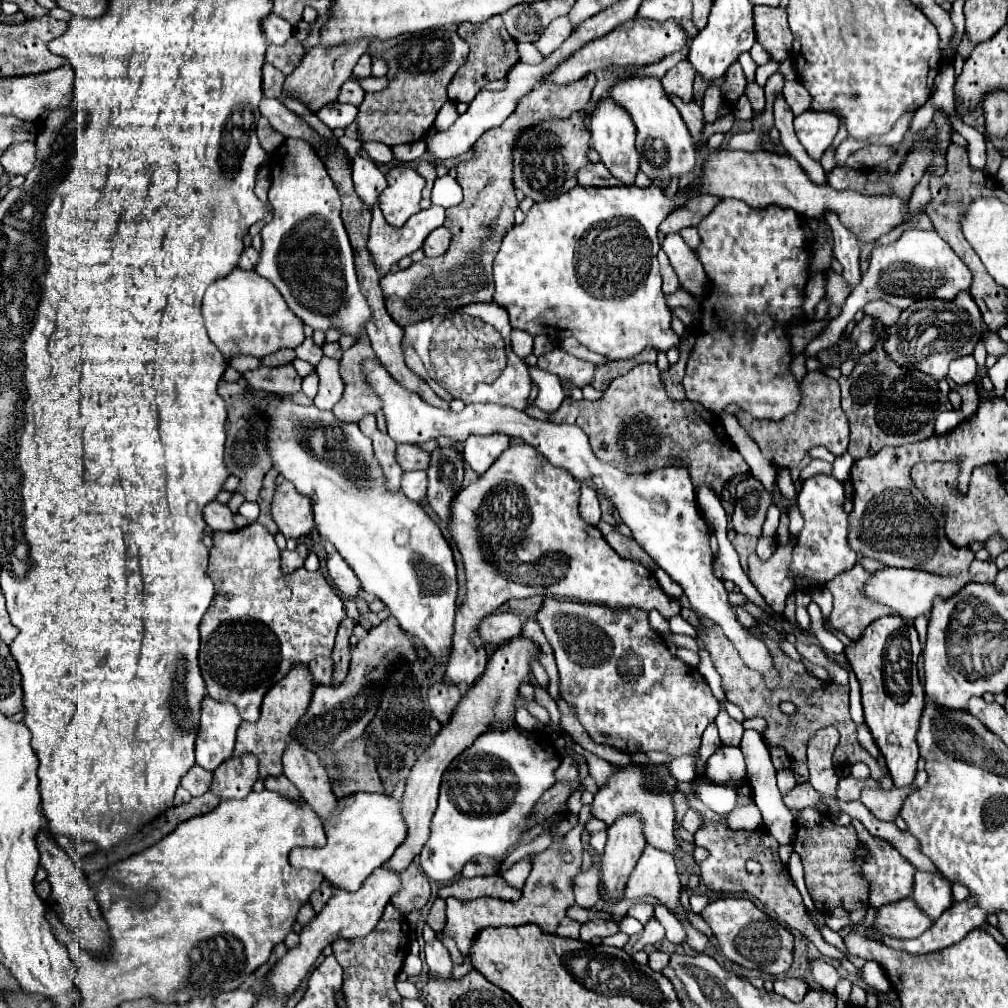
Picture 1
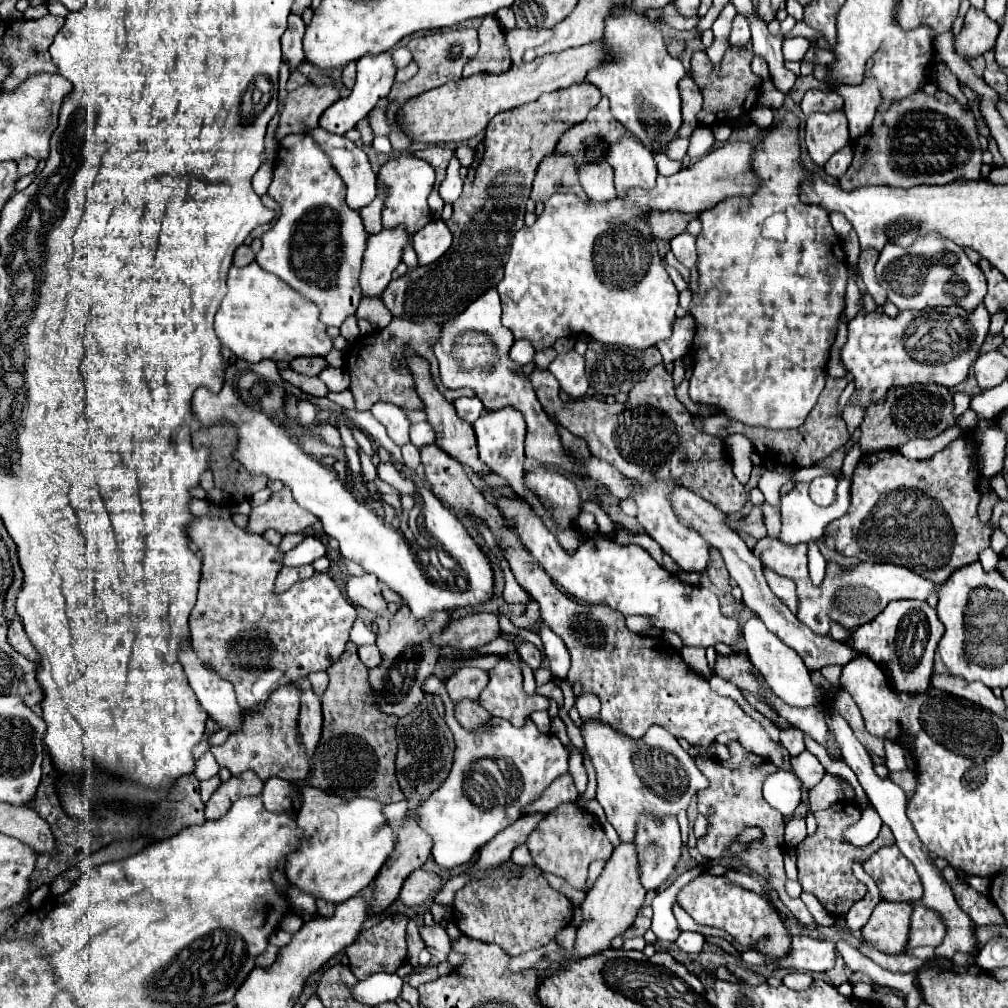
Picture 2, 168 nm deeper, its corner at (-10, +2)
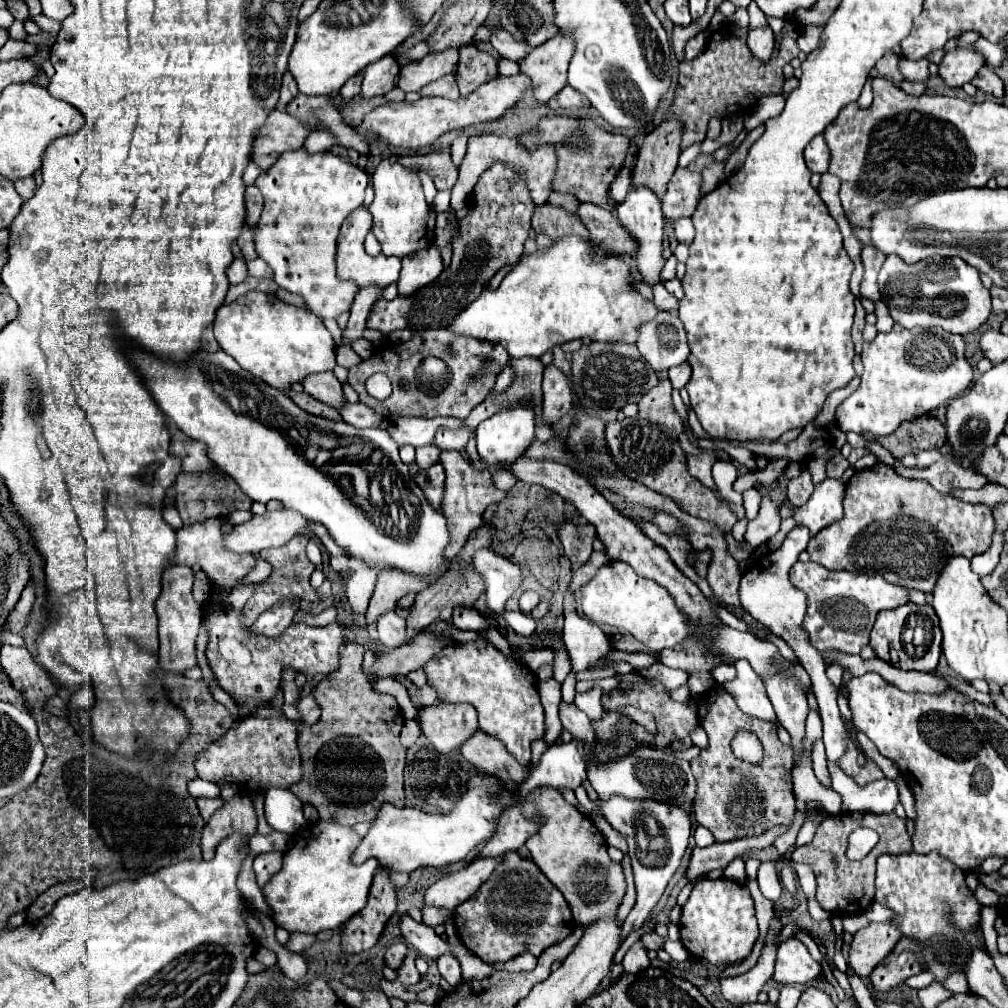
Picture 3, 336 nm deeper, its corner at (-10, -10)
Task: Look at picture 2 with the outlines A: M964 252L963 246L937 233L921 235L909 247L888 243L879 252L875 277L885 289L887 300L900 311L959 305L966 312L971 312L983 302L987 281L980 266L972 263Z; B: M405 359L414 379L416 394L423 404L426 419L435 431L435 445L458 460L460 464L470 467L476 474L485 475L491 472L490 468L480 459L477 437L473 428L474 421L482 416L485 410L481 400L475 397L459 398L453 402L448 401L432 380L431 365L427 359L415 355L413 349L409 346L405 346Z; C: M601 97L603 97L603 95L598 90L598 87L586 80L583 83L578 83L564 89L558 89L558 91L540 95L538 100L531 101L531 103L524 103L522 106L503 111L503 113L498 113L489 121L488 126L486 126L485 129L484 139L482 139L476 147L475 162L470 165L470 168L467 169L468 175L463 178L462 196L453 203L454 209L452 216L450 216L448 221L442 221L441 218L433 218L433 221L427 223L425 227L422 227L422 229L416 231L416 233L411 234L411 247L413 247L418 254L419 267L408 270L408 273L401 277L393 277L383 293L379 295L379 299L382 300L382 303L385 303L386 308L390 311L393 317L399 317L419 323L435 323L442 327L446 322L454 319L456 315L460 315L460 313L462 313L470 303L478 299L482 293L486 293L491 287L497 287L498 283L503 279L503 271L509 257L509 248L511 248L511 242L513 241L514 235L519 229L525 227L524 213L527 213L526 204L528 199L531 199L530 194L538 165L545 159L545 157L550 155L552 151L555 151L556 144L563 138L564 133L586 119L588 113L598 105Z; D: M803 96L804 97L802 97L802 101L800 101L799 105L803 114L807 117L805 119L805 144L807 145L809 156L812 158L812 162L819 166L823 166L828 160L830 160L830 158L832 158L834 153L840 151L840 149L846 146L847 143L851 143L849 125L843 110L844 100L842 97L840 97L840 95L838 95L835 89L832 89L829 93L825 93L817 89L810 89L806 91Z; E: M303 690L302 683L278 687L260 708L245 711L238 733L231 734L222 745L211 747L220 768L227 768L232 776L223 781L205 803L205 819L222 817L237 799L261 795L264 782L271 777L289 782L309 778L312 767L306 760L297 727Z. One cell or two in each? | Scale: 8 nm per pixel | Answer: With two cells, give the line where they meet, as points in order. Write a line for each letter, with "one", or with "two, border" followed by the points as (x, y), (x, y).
A: one
B: two, border (453, 402), (456, 412), (472, 424)
C: two, border (445, 221), (451, 232), (451, 245), (444, 254), (432, 262), (419, 264)
D: two, border (842, 109), (837, 108), (829, 111), (813, 110), (806, 116)
E: two, border (232, 776), (250, 769), (264, 781)

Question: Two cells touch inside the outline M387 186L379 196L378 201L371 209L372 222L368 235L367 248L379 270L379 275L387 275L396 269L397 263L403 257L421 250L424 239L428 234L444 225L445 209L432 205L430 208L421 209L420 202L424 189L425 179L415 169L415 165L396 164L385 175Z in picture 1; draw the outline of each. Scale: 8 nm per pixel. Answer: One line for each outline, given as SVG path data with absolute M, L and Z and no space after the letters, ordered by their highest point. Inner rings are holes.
M396 164L385 175L387 186L378 203L385 220L392 227L404 225L412 215L421 211L420 202L425 179L415 165Z
M376 202L374 208L371 209L372 222L370 224L367 248L370 251L370 255L372 255L376 269L379 270L379 275L384 276L396 269L400 259L414 253L414 251L421 250L424 239L428 237L428 234L437 229L437 227L444 225L445 209L438 207L438 205L432 205L430 208L421 209L420 212L412 215L404 225L392 227L385 220L379 204Z

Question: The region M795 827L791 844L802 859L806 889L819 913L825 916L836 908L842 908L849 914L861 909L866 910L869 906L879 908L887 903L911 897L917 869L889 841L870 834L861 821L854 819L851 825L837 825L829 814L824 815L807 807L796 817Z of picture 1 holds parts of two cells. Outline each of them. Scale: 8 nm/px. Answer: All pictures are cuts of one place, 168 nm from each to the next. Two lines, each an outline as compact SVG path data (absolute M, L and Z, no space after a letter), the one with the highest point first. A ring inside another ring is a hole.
M811 807L804 808L795 820L795 835L791 844L804 865L804 881L816 910L824 916L836 908L846 912L869 908L869 886L860 876L855 852L859 846L858 834L853 825L837 825L829 814L824 815Z
M854 819L851 825L858 834L859 846L854 857L859 864L860 876L869 886L869 906L879 908L887 903L911 897L917 869L889 841L870 834L861 821Z

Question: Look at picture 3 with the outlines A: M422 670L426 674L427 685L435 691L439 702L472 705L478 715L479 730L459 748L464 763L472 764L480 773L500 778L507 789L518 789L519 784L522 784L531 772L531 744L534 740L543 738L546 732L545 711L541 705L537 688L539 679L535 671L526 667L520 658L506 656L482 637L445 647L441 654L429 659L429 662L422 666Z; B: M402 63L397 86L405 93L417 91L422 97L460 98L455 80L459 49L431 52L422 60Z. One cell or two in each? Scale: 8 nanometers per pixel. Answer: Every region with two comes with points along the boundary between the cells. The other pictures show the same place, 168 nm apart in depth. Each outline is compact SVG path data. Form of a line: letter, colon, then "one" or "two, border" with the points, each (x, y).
A: two, border (479, 730), (483, 730), (497, 738), (522, 765), (528, 766)
B: two, border (454, 74), (448, 73), (434, 79), (419, 92)

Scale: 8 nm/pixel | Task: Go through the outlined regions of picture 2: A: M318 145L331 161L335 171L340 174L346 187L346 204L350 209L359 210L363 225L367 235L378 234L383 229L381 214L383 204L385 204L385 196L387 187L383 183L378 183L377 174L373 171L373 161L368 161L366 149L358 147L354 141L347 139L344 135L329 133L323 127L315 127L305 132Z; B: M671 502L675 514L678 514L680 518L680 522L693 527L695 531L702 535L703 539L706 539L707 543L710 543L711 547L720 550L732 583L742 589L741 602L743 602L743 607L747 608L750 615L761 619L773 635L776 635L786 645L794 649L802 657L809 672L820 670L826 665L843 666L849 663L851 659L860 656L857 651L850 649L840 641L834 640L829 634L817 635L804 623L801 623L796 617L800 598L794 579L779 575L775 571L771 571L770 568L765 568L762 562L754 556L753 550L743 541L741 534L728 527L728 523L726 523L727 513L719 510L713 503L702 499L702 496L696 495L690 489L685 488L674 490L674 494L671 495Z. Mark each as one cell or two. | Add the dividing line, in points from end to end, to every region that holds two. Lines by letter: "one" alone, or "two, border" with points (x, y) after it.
A: two, border (378, 183), (375, 196), (360, 210)
B: two, border (764, 567), (762, 574), (767, 582), (767, 587), (795, 614)

